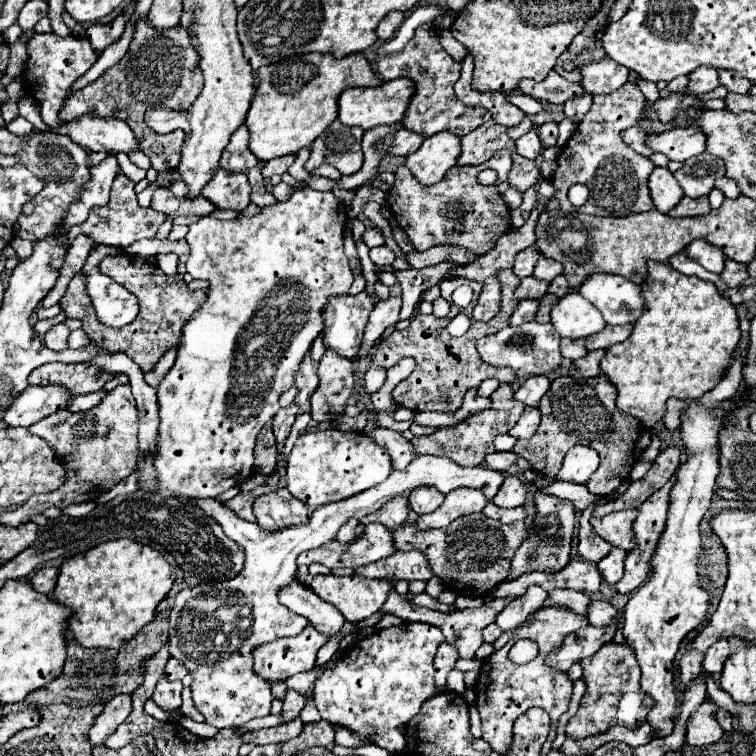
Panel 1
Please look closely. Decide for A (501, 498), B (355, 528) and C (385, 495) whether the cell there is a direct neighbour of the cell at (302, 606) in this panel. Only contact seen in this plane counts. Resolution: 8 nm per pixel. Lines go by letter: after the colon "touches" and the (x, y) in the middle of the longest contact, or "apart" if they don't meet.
A: apart
B: apart
C: touches (290, 608)

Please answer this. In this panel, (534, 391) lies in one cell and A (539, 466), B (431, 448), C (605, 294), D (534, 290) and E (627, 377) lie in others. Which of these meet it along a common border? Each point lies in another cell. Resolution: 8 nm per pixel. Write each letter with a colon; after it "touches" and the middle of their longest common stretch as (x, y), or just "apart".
A: touches (544, 394)
B: touches (515, 399)
C: apart
D: apart
E: apart

